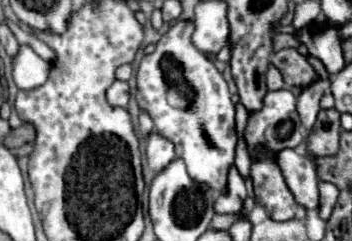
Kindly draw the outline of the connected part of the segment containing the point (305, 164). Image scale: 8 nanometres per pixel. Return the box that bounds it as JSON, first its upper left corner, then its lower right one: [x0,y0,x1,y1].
[277,150,319,210]

